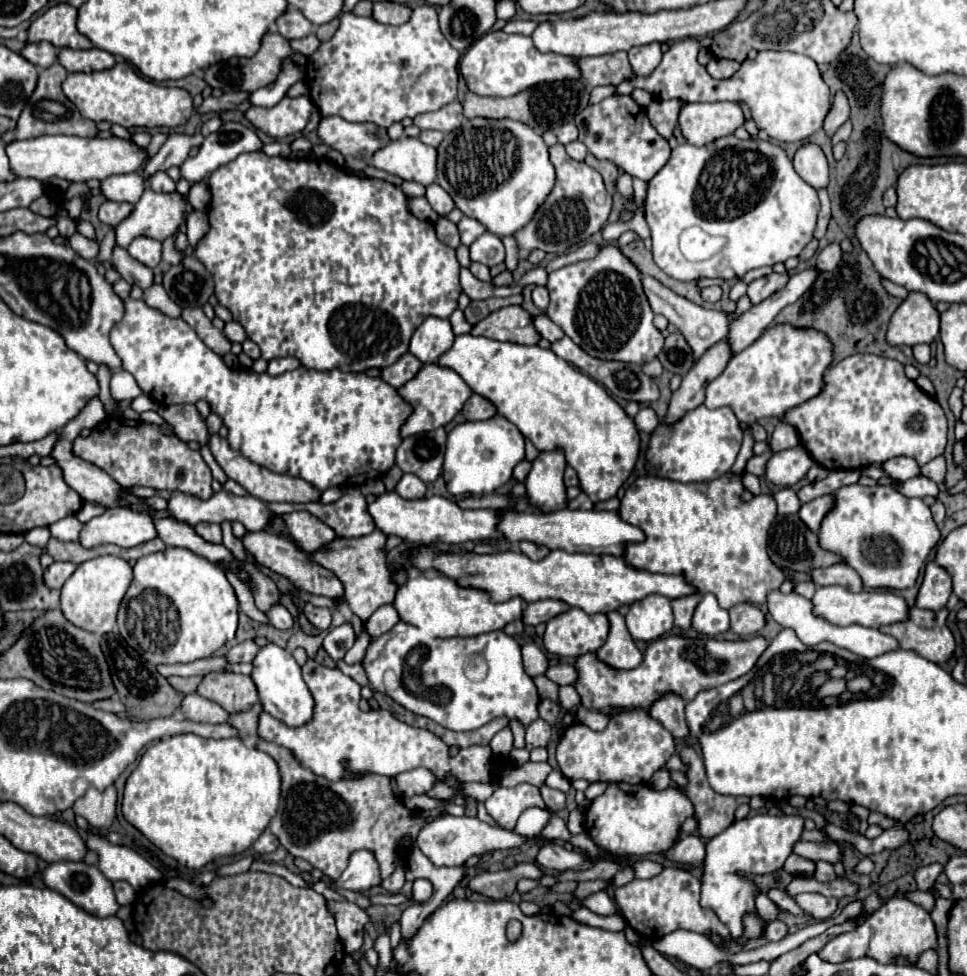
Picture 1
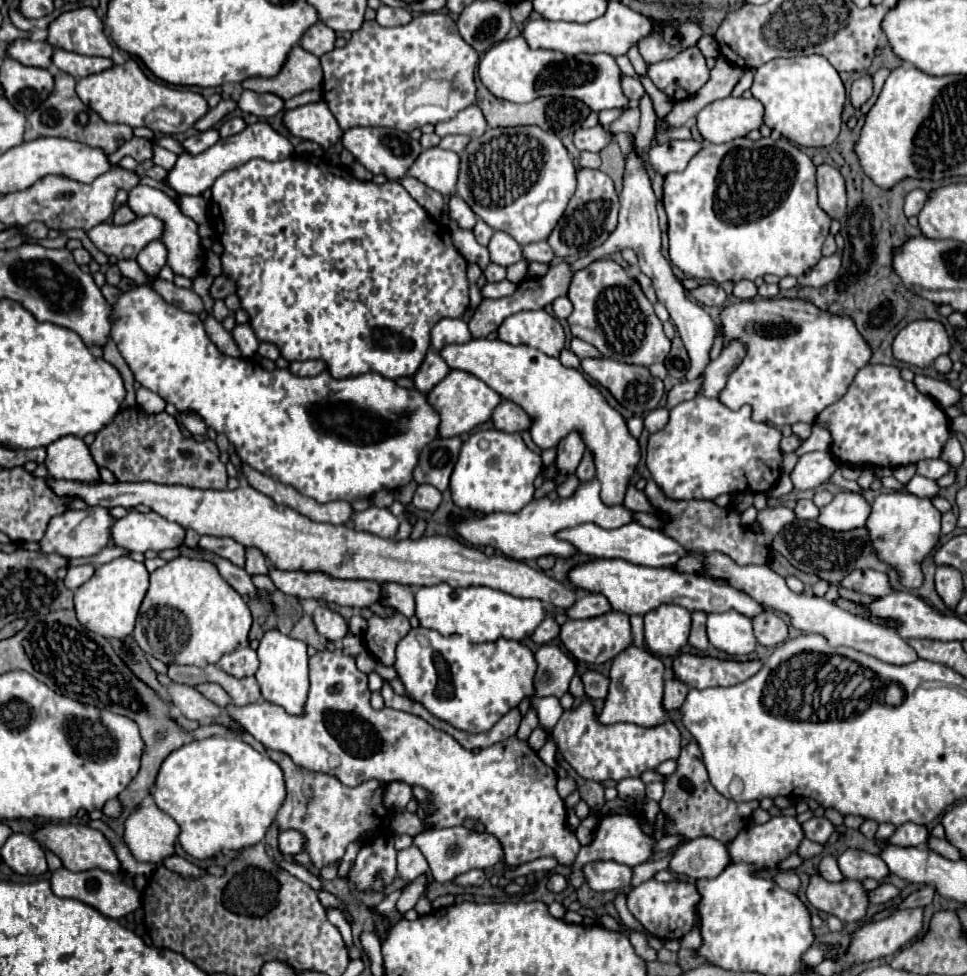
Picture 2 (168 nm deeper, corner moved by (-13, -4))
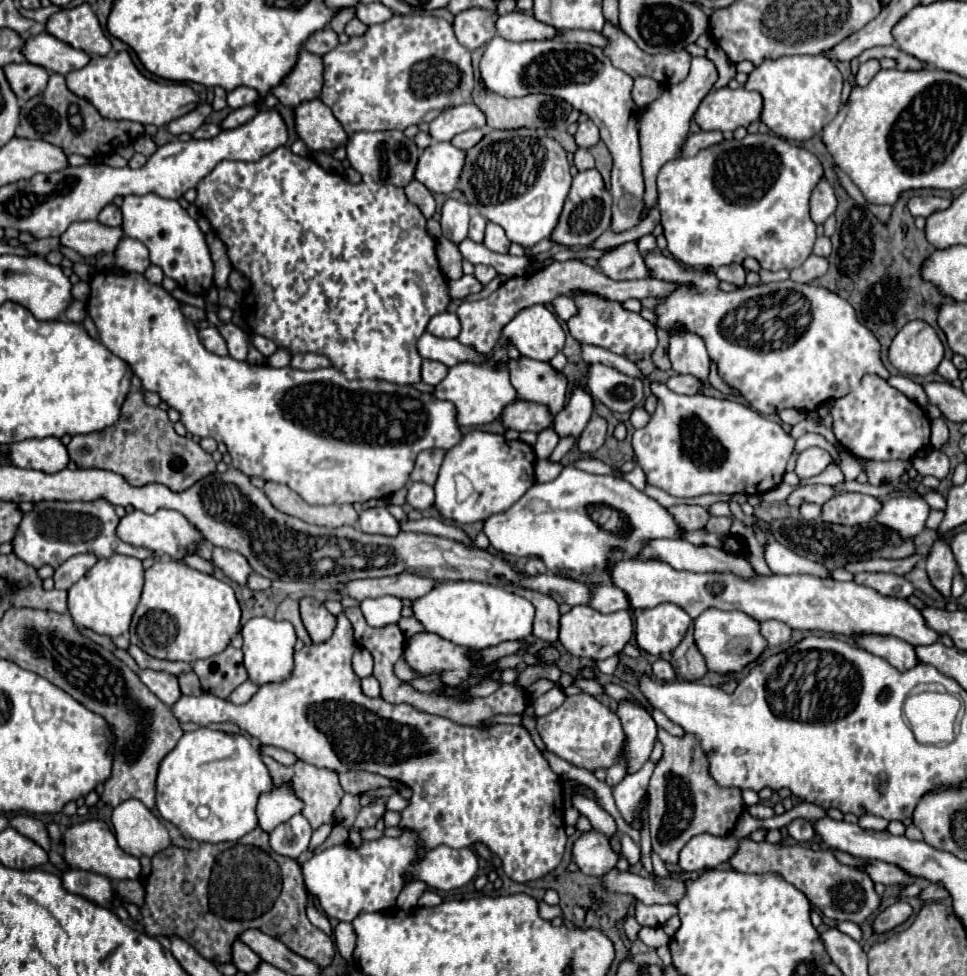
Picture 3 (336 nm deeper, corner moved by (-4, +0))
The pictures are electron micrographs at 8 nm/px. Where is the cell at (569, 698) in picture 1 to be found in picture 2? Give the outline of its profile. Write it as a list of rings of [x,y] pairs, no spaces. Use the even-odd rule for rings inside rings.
[[[678,678],[666,680],[664,682],[664,708],[666,710],[680,710],[686,694],[688,694],[688,686],[680,684]]]

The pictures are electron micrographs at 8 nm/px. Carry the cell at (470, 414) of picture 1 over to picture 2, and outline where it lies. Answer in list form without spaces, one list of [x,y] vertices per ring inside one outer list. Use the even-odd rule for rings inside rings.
[[[502,400],[502,404],[492,414],[492,422],[498,430],[504,430],[504,432],[524,432],[524,430],[530,430],[530,424],[532,424],[530,416],[510,400]]]

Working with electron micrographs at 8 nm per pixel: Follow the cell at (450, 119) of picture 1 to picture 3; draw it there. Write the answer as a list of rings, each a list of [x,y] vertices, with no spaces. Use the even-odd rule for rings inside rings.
[[[461,104],[455,108],[443,110],[431,122],[429,134],[439,142],[447,142],[457,132],[465,132],[471,128],[483,128],[483,126],[485,126],[485,116],[475,104]]]

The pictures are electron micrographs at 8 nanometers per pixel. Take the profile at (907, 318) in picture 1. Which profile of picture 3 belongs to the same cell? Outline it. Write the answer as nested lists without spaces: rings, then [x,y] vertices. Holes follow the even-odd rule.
[[[923,320],[905,324],[889,346],[889,362],[909,376],[931,374],[943,360],[943,344],[937,332]]]

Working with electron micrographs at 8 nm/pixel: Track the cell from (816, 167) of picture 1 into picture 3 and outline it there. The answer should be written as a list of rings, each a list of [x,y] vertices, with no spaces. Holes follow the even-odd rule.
[[[821,178],[815,190],[811,192],[811,220],[815,224],[823,224],[837,208],[835,190],[827,182],[827,178]]]

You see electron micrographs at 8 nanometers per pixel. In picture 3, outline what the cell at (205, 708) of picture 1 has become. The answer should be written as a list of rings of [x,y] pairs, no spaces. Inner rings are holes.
[[[141,670],[139,672],[141,682],[167,706],[173,706],[183,694],[177,684],[177,678],[165,672],[153,672],[153,670]]]

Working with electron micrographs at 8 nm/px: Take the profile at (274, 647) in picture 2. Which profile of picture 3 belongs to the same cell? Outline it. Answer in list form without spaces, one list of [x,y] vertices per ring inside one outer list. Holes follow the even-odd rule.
[[[251,618],[243,630],[243,654],[245,654],[245,668],[249,680],[257,686],[271,684],[271,682],[285,682],[293,674],[293,654],[295,654],[295,630],[291,622],[275,622],[269,618]]]

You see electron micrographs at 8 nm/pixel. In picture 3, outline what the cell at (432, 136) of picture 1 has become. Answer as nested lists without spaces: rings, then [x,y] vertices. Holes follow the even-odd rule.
[[[467,130],[467,132],[461,132],[461,134],[453,136],[451,144],[461,148],[461,150],[467,150],[473,144],[477,144],[477,140],[481,140],[481,136],[483,136],[483,130]]]

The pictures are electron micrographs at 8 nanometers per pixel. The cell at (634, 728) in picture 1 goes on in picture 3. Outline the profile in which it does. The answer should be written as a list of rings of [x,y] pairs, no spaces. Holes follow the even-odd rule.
[[[583,692],[575,696],[567,696],[561,708],[553,710],[549,716],[537,718],[537,732],[549,752],[557,754],[559,758],[571,762],[577,768],[595,772],[597,768],[609,768],[625,760],[627,736],[621,728],[617,714],[605,708],[593,696]]]

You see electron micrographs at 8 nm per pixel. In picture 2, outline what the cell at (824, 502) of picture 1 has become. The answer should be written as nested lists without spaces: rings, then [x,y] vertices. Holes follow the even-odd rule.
[[[840,492],[834,500],[820,510],[818,522],[830,530],[854,530],[866,526],[870,516],[870,504],[862,494]]]

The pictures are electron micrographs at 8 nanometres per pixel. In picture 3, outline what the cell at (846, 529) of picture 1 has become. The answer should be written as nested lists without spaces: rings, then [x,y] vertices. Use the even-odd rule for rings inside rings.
[[[895,496],[881,502],[875,520],[899,532],[903,540],[909,540],[923,532],[929,510],[929,504],[921,496]]]

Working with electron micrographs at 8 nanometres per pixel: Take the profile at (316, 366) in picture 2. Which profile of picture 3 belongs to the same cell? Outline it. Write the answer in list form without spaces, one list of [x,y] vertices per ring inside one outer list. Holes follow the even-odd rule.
[[[299,354],[291,358],[291,366],[293,368],[301,368],[301,370],[315,370],[315,368],[323,368],[329,366],[331,362],[325,356],[319,354]]]

